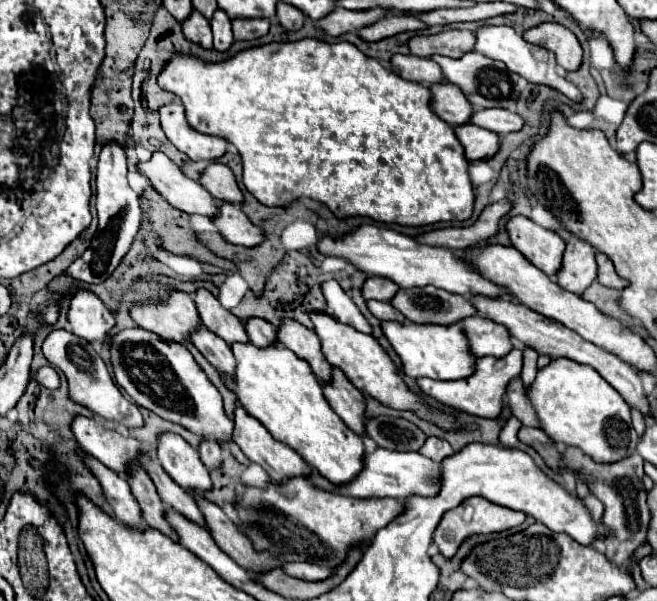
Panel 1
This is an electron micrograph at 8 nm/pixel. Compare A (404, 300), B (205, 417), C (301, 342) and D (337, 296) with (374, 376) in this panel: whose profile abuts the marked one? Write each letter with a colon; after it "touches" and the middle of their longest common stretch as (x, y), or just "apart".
A: apart
B: apart
C: touches (320, 347)
D: touches (347, 324)

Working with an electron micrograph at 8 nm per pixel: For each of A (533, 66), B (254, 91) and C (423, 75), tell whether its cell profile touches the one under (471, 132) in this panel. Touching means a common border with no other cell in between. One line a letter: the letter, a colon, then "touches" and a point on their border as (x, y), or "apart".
A: apart
B: touches (460, 144)
C: apart

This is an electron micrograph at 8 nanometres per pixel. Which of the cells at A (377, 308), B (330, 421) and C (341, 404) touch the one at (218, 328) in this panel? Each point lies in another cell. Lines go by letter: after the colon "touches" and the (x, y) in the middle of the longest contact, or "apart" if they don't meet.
A: apart
B: touches (239, 341)
C: apart

